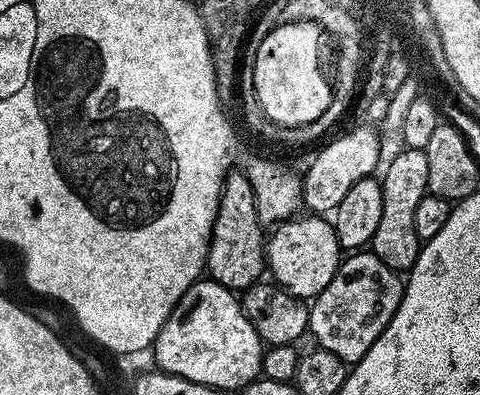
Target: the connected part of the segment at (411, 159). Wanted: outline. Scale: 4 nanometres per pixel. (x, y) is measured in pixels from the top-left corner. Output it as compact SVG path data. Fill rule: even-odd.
M401 149L395 159L391 159L380 174L383 191L383 216L371 242L371 251L387 267L398 271L408 271L417 262L423 242L415 235L415 211L419 208L419 199L429 192L427 183L427 155L423 149Z

